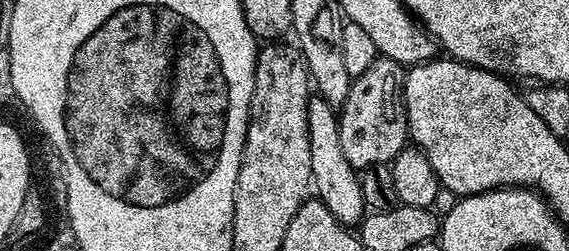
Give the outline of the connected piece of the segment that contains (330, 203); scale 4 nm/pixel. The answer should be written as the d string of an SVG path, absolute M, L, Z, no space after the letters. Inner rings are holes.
M317 95L311 96L308 103L308 151L312 154L312 189L317 200L322 201L342 225L357 226L368 209L362 194L362 179L359 170L354 169L344 155L338 113Z

